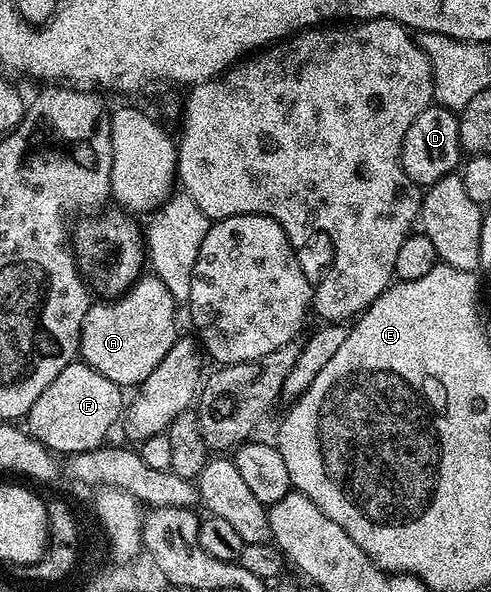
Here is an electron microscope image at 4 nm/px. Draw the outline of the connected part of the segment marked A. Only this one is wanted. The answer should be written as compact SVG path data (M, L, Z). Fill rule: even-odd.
M156 277L140 278L128 291L108 301L90 302L79 336L80 358L91 369L103 373L107 381L115 381L117 387L138 388L177 341L172 324L177 309L167 286Z

